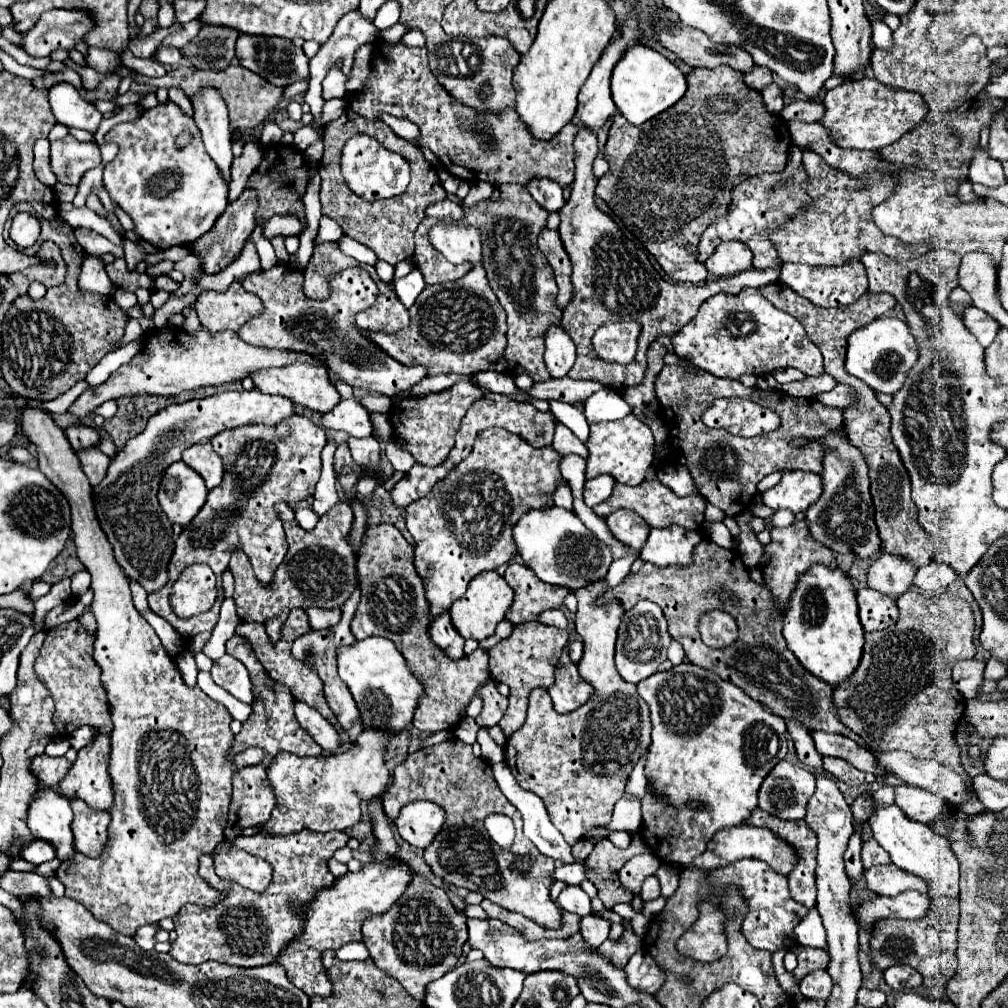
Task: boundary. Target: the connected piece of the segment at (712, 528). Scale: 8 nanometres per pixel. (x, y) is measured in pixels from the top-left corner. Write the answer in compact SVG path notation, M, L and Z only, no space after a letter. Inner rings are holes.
M712 521L708 525L708 531L710 531L710 539L714 543L718 543L720 547L728 547L728 549L732 547L732 535L730 535L728 527L722 521Z

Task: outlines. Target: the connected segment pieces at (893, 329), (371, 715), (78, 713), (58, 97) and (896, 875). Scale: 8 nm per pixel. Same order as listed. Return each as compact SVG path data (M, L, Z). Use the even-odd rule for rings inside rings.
M880 317L848 337L848 355L844 369L848 375L864 381L870 389L892 395L902 389L908 371L916 365L916 361L918 347L908 323L896 317Z
M368 637L356 641L350 647L340 647L338 673L354 695L364 727L394 729L396 735L408 731L414 719L414 711L424 697L424 685L410 671L406 659L400 651L396 651L396 645L392 641L384 637Z
M70 621L46 631L42 651L36 659L36 675L44 681L56 703L54 725L60 735L70 735L80 725L104 729L104 733L112 729L110 703L100 679L100 667L92 661L92 641L94 637L84 631L80 621ZM76 663L80 663L80 667L76 667Z
M58 83L50 87L48 99L56 121L66 127L80 127L94 133L104 119L104 115L92 103L84 101L70 83Z
M894 863L872 867L864 873L864 879L868 883L868 889L876 895L898 895L906 889L916 889L924 895L930 895L928 881L924 881L918 875L912 875L908 871L902 871Z

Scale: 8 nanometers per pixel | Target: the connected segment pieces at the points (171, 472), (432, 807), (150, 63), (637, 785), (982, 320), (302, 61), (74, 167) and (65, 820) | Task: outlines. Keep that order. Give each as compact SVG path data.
M182 461L168 467L158 501L168 515L168 521L186 527L204 505L208 489L204 479Z
M414 801L400 811L396 819L396 829L404 841L414 847L426 849L440 833L444 823L446 811L440 805L432 801Z
M130 51L120 53L122 65L126 65L130 71L144 75L144 77L162 77L166 73L164 65L160 65L156 59L138 59Z
M648 749L644 751L644 755L640 757L638 765L632 769L630 773L630 779L628 779L628 785L626 785L626 793L630 795L636 795L636 797L644 797L646 793L646 775L644 775L644 765L648 761Z
M970 305L970 307L964 309L962 321L964 321L966 329L980 341L982 347L988 347L994 341L996 331L1000 327L996 319L992 319L986 311L982 311L982 309L974 307L974 305Z
M240 33L238 41L236 41L236 57L240 61L242 67L258 73L260 77L268 79L274 85L280 87L288 87L304 77L308 77L308 57L304 55L304 51L300 47L292 47L288 45L280 45L280 37L262 37L262 35L248 35L248 33Z
M72 135L52 141L52 171L64 185L78 185L80 177L88 169L98 167L100 161L100 149L94 141L82 143Z
M38 787L28 809L28 827L36 839L54 843L58 849L58 859L62 861L76 853L70 823L72 809L68 799L50 787Z

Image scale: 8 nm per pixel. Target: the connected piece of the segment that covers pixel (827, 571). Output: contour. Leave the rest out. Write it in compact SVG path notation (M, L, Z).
M812 565L806 573L798 577L796 589L790 595L788 611L784 615L784 639L788 649L792 649L798 661L812 671L812 675L820 677L822 681L830 681L832 687L842 683L860 663L862 645L864 645L864 629L858 619L858 603L856 603L856 589L850 577L836 565L834 569L828 565Z

